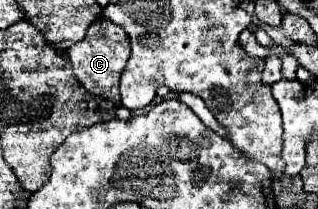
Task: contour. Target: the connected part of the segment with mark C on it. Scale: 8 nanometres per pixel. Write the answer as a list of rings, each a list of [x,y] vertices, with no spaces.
[[[100,17],[88,27],[86,37],[80,43],[72,45],[66,53],[72,61],[74,75],[84,85],[84,89],[88,89],[88,93],[92,93],[94,97],[102,97],[106,101],[112,101],[116,105],[120,103],[120,91],[118,91],[120,75],[122,75],[122,71],[128,63],[128,57],[130,57],[130,39],[122,27],[114,25],[110,19]]]

